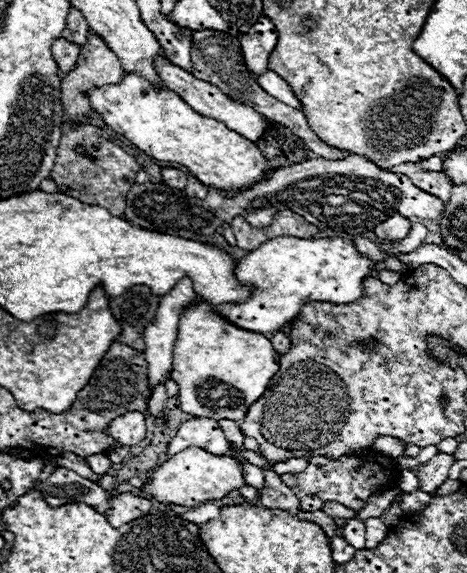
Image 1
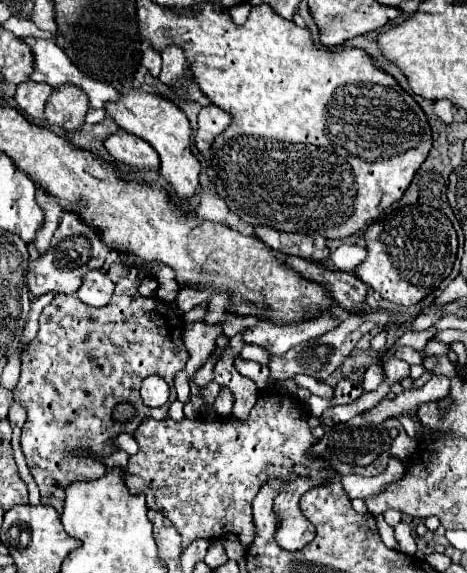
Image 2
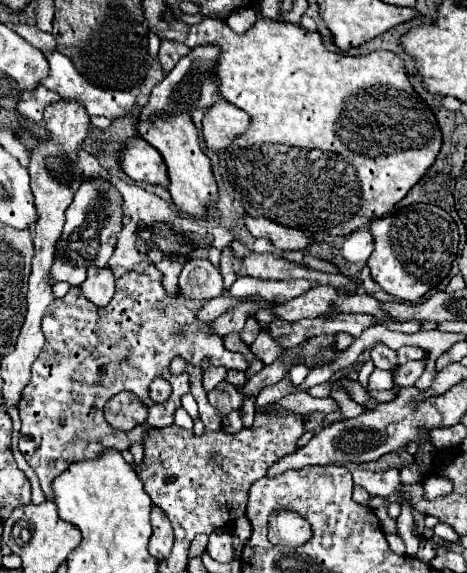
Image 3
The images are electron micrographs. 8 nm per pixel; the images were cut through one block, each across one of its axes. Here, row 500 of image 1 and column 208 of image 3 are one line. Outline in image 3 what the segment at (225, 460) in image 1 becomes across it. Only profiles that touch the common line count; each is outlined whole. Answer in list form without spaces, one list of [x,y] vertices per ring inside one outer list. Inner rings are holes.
[[[166,114],[156,120],[142,120],[136,116],[134,128],[140,138],[144,138],[162,154],[164,164],[168,168],[168,190],[172,194],[174,204],[192,216],[204,216],[208,206],[218,198],[218,188],[212,178],[210,158],[202,152],[198,130],[190,114]]]

